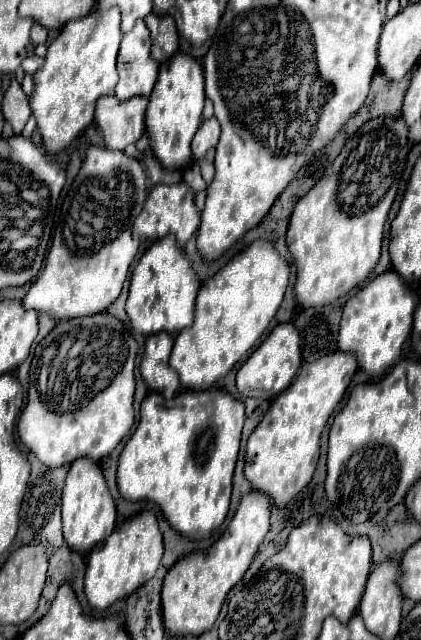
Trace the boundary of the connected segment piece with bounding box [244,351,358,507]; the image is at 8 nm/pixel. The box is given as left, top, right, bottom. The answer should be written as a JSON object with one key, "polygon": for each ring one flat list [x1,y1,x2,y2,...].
{"polygon":[[342,351,304,363,296,381,272,401,268,413,252,431,246,447,244,477,252,489,266,493,276,507,286,507,310,483,318,465,322,429,344,397,356,369,356,357]]}

